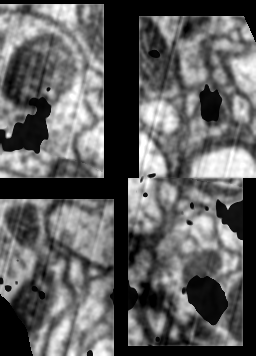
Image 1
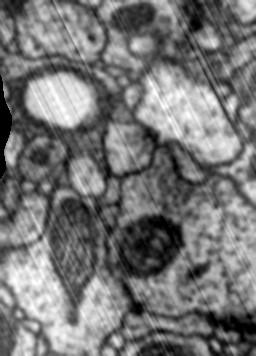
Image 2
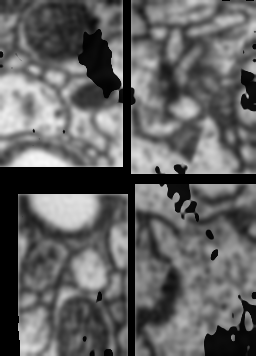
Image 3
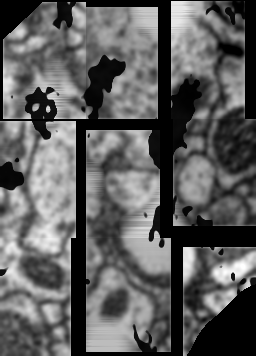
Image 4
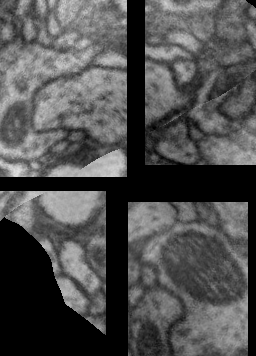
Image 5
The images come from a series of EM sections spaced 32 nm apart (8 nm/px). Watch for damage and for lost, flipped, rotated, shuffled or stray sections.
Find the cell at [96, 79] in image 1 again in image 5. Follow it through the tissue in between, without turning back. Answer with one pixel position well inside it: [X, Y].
[206, 211]

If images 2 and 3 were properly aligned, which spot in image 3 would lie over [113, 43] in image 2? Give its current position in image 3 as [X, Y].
[78, 118]

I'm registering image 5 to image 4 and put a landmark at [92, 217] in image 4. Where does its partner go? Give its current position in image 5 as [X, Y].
[95, 138]

